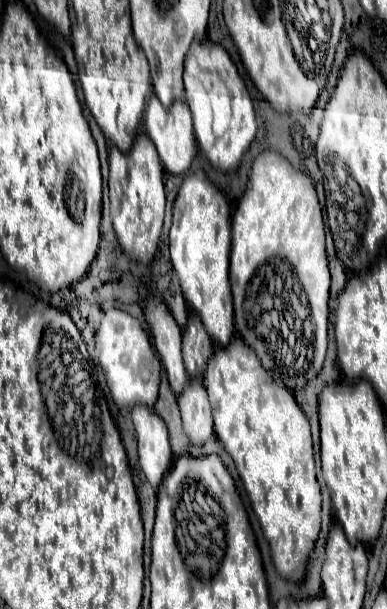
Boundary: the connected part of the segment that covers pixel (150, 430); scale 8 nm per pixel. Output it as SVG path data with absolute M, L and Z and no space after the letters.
M134 407L132 421L136 427L138 463L148 483L158 489L164 473L172 463L172 449L164 421L148 407Z

